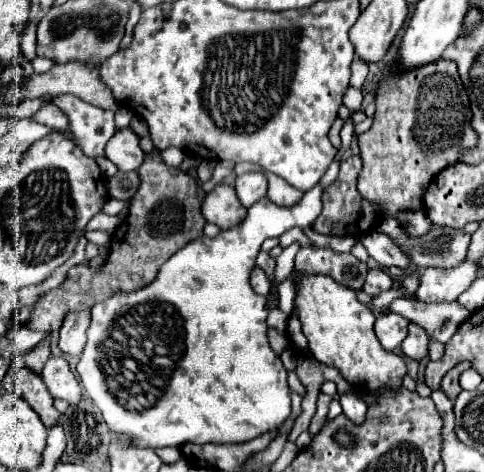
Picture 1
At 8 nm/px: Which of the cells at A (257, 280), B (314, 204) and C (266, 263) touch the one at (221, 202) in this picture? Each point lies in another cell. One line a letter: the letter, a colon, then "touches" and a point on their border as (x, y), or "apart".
A: apart
B: touches (238, 224)
C: apart

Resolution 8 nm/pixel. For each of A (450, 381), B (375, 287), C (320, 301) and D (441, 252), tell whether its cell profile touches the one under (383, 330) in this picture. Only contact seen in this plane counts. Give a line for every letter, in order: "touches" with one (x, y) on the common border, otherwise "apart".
A: apart
B: apart
C: touches (378, 338)
D: apart

